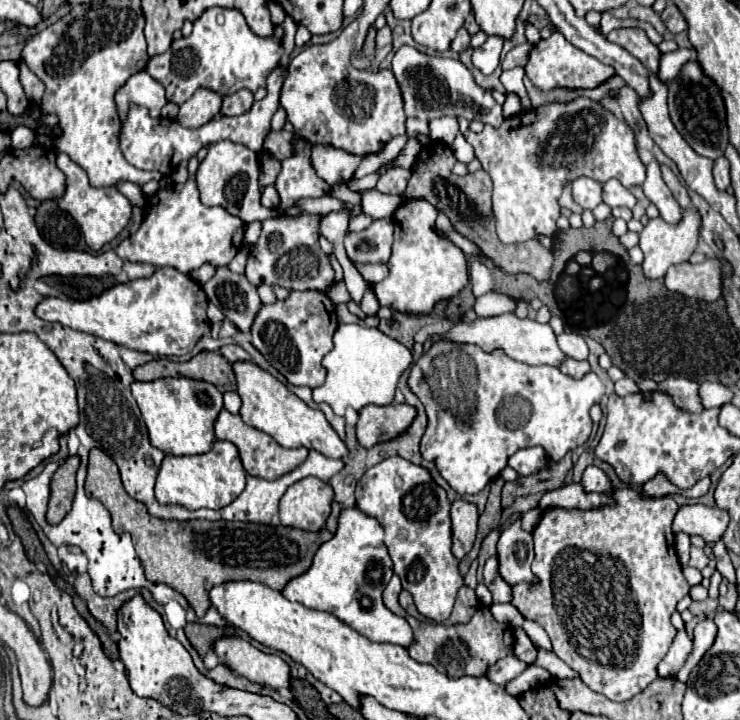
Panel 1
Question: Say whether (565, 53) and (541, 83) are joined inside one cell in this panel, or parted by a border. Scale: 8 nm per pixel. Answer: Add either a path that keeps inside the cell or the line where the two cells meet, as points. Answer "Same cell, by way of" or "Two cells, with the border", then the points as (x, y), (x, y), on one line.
Same cell, by way of (547, 62)

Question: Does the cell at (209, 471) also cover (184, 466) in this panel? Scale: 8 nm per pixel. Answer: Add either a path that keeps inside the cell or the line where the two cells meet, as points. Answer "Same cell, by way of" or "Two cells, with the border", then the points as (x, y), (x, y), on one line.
Same cell, by way of (197, 469)

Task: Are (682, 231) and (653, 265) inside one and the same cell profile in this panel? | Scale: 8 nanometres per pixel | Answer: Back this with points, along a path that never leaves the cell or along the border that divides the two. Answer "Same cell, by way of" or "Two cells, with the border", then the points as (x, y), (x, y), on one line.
Same cell, by way of (673, 251)

